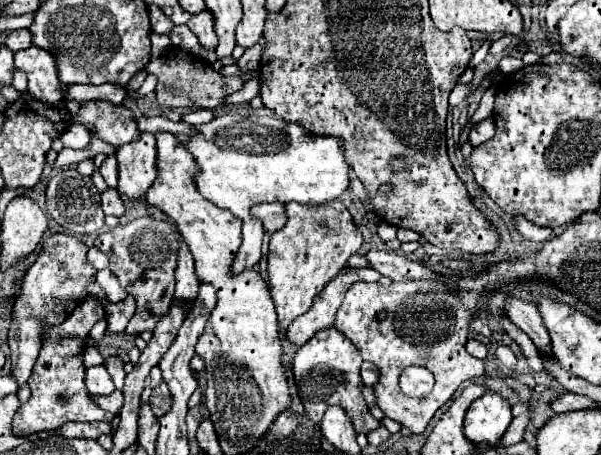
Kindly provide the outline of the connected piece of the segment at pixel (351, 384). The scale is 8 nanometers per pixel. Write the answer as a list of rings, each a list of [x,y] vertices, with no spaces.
[[[335,326],[319,330],[305,346],[299,348],[297,356],[293,358],[293,374],[295,374],[297,390],[303,400],[305,410],[307,410],[307,416],[315,424],[319,424],[327,406],[339,404],[351,416],[357,432],[367,434],[381,426],[381,422],[377,418],[373,418],[373,414],[361,394],[361,390],[363,390],[363,384],[359,378],[361,364],[363,364],[363,358],[361,358],[361,352],[357,350],[357,346],[353,346],[353,342],[349,342],[349,338],[345,338],[345,334],[341,334]]]

